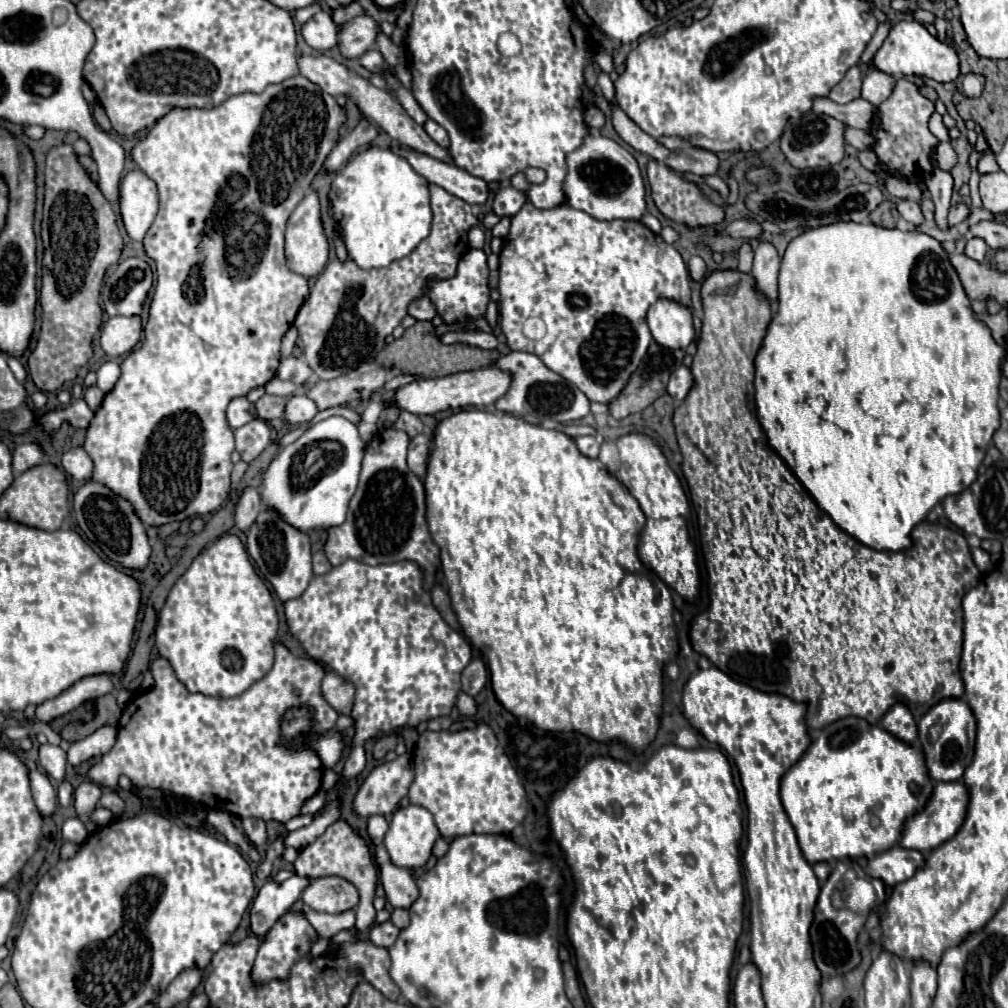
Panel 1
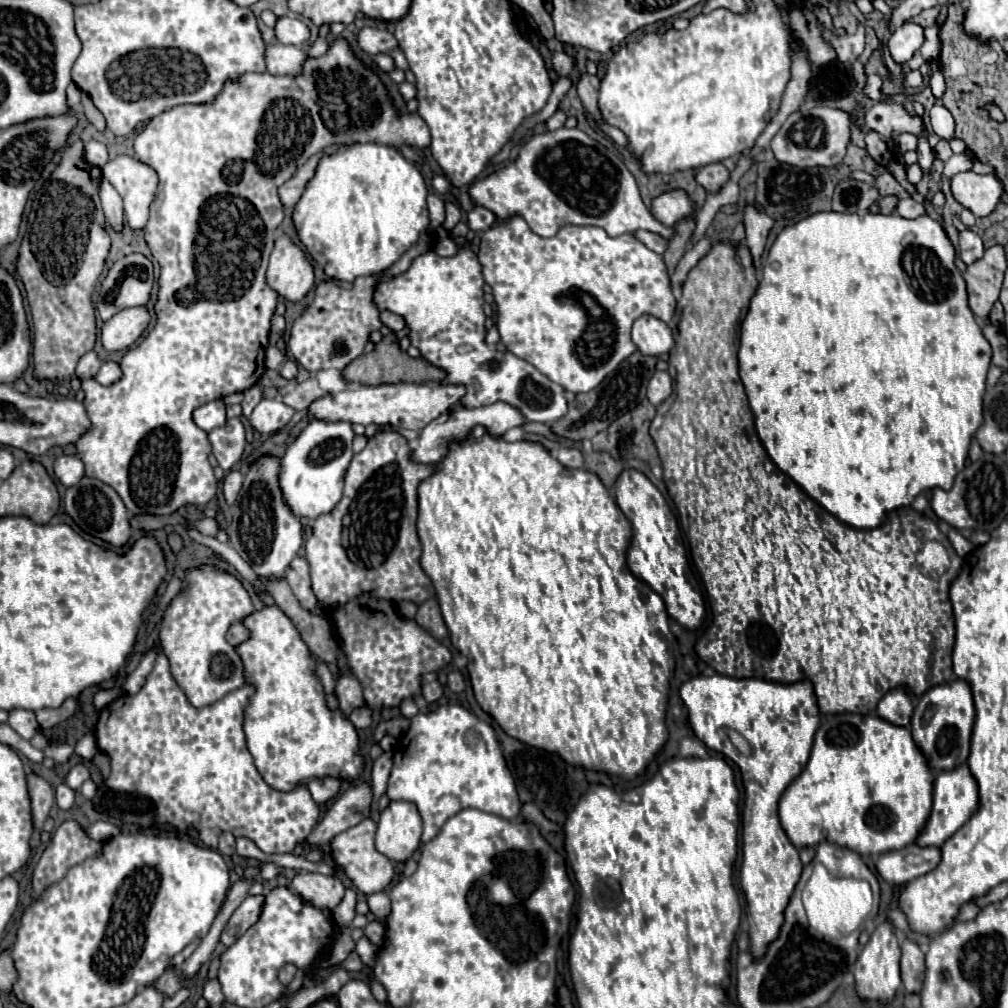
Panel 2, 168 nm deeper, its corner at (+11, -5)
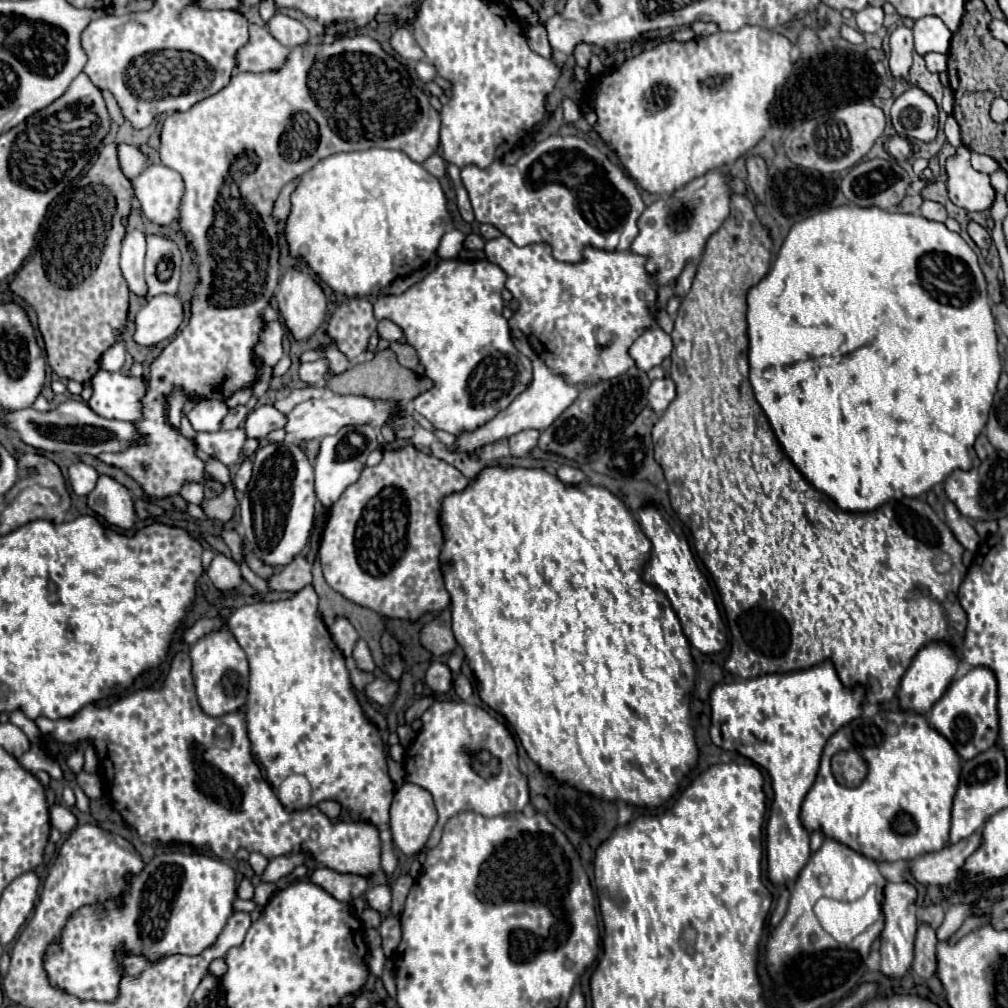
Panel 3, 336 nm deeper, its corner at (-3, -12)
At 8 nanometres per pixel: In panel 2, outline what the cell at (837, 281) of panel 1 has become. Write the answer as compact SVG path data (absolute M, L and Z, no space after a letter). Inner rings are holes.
M815 212L799 222L785 226L775 238L767 264L761 270L759 286L749 302L749 312L741 324L739 376L745 386L753 416L757 416L757 434L771 460L789 474L799 488L817 504L829 510L837 520L859 530L869 530L885 522L885 512L907 506L913 498L931 488L949 490L955 476L963 470L973 434L983 422L985 378L991 364L991 346L985 340L975 316L967 304L965 280L955 266L955 248L943 226L929 218L903 218L899 214L841 214Z

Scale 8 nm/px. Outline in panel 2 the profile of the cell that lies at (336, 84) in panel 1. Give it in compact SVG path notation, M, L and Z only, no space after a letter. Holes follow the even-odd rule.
M265 44L265 70L269 74L297 76L305 62L305 52L297 46Z

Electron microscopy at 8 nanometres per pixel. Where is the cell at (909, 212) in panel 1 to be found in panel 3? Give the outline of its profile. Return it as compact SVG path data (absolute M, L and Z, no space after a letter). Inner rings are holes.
M925 199L923 205L921 205L921 215L929 221L945 221L947 219L947 211L943 205L935 203L935 201L929 201Z

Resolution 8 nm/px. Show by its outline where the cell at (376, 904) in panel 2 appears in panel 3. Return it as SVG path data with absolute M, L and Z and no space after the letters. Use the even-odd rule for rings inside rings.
M387 885L369 887L365 897L367 897L369 907L373 907L375 911L379 911L381 915L389 913L389 909L391 909L391 889Z

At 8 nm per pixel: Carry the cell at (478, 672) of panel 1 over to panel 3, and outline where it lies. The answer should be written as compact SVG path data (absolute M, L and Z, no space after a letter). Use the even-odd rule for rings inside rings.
M455 675L453 679L453 687L455 687L455 693L461 697L461 699L469 699L473 695L473 687L469 683L469 679L465 675Z

